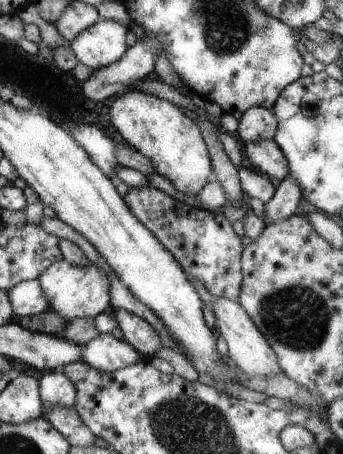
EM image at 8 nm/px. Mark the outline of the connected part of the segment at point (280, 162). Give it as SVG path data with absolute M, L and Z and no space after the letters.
M274 140L245 143L241 145L244 160L258 172L267 174L276 183L287 178L287 160Z

